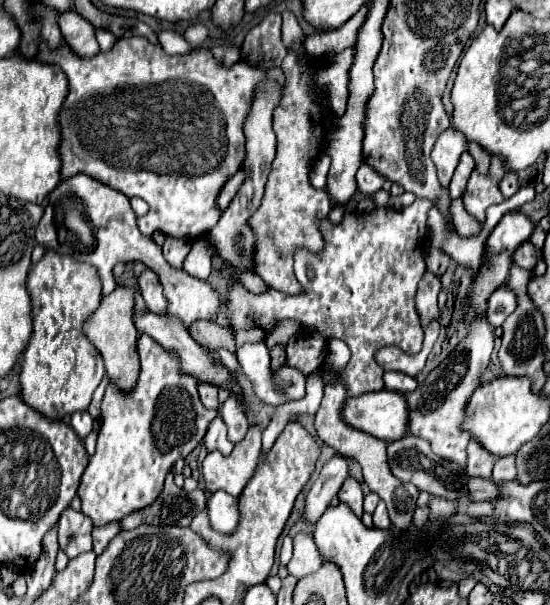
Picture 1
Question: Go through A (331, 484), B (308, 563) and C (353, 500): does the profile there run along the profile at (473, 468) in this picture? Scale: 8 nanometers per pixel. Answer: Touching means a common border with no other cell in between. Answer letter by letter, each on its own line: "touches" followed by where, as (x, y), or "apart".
A: apart
B: apart
C: apart

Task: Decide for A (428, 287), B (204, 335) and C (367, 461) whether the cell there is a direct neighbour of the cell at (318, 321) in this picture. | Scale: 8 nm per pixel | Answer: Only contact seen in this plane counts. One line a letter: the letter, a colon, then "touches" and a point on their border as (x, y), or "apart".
A: touches (415, 302)
B: touches (232, 335)
C: touches (343, 383)

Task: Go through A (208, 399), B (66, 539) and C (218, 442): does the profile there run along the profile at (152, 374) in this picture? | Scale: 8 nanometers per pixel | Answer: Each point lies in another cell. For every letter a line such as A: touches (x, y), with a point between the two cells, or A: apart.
A: touches (201, 401)
B: touches (88, 517)
C: touches (207, 427)

